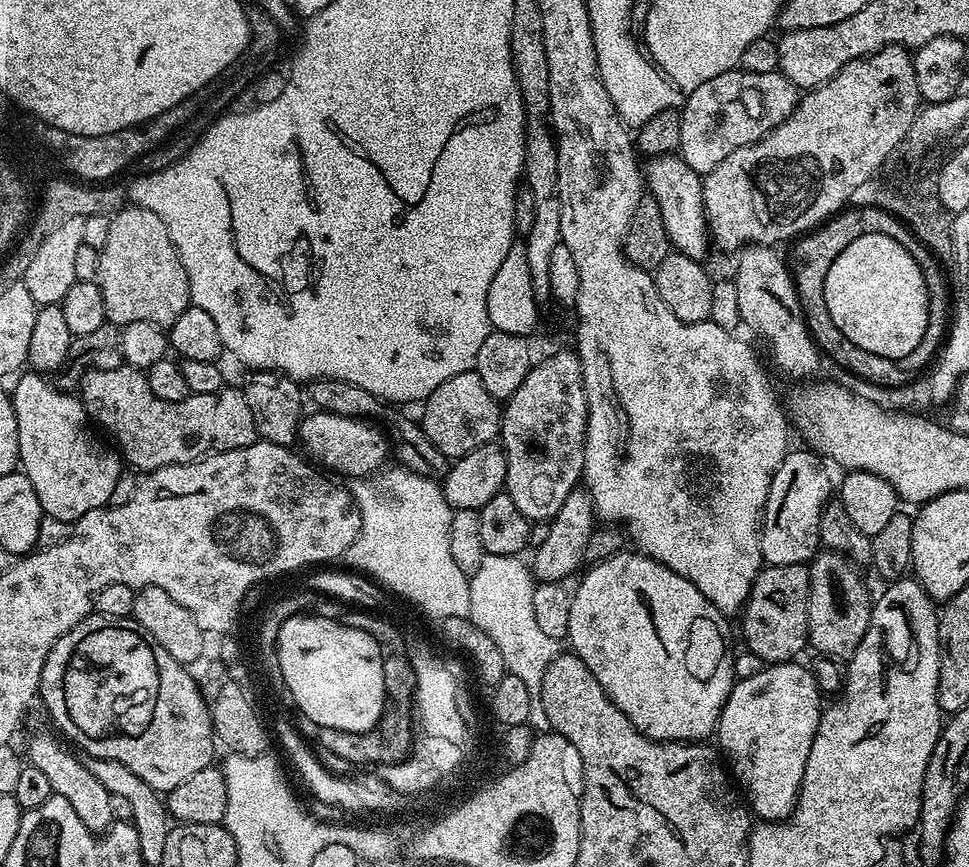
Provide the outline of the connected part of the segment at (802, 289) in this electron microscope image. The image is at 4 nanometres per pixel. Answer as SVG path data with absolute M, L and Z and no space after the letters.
M845 207L835 216L825 220L823 224L813 228L812 231L803 233L791 245L791 247L793 246L792 257L789 255L786 260L788 267L792 269L792 281L796 284L798 302L804 300L802 310L808 308L808 313L804 315L808 333L811 334L813 340L820 336L819 340L816 341L817 348L826 346L830 340L830 314L826 310L826 304L822 304L826 274L830 271L834 258L838 258L838 254L842 254L842 250L846 250L846 246L850 246L850 242L854 242L852 236L862 238L862 234L886 234L892 236L894 242L906 246L906 250L910 250L914 262L918 262L918 266L922 270L926 290L932 288L932 296L928 299L928 308L950 308L950 280L949 277L948 280L944 277L944 272L940 269L943 268L941 261L936 259L936 255L926 246L922 246L922 242L918 242L918 238L914 238L910 229L898 217L892 215L887 207L852 207Z

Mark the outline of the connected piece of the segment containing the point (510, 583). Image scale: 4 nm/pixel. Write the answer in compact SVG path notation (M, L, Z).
M485 554L482 558L482 566L474 570L474 574L469 579L470 590L470 610L468 616L498 646L502 653L502 662L506 669L507 675L522 678L526 685L526 690L530 690L532 705L530 706L530 718L528 723L532 725L537 733L543 734L550 729L550 718L546 718L546 709L542 707L539 700L542 694L542 678L554 662L554 658L561 655L561 641L550 638L543 630L538 630L538 621L534 619L534 577L531 567L527 563L523 564L520 556L507 556L506 554Z

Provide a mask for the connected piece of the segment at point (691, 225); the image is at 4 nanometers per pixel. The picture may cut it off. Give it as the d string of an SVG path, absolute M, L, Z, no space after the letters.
M679 154L654 156L646 164L646 188L662 210L666 232L673 249L698 261L705 259L710 249L708 219L704 213L704 181L701 173L690 170Z

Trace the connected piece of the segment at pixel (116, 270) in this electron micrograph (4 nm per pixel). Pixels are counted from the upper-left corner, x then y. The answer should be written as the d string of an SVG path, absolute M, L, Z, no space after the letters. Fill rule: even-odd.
M135 206L121 208L110 219L110 235L106 237L106 246L99 249L98 256L100 265L97 266L95 275L102 290L102 302L106 302L107 323L123 326L130 322L154 322L161 326L170 326L190 307L192 295L186 270L158 214Z

